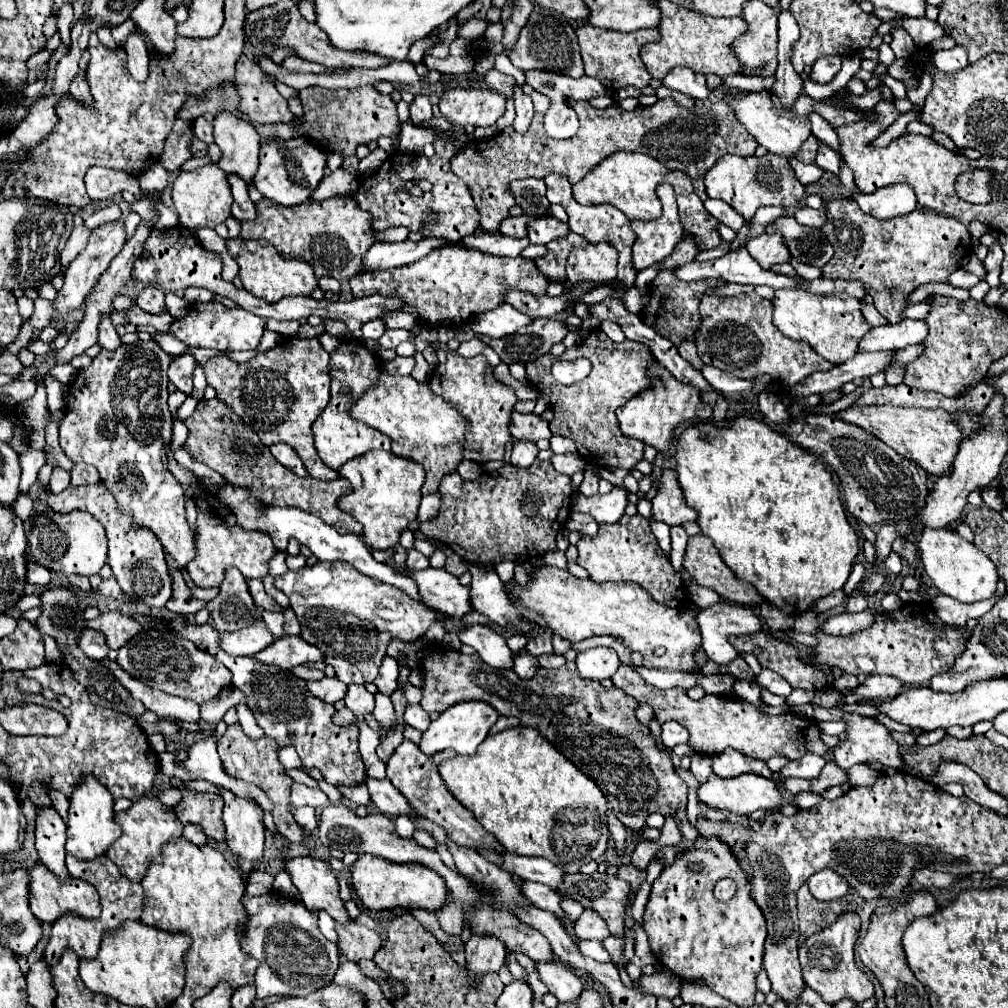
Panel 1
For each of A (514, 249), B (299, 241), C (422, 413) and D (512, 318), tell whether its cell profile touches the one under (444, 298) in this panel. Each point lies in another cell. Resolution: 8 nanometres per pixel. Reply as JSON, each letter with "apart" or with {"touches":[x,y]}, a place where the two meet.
{"A":{"touches":[488,252]},"B":{"touches":[349,284]},"C":"apart","D":{"touches":[485,312]}}

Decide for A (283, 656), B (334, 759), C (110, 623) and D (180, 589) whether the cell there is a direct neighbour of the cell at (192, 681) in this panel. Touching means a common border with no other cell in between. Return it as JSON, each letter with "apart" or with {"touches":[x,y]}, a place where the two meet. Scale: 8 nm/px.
{"A":"apart","B":{"touches":[205,651]},"C":{"touches":[131,637]},"D":"apart"}

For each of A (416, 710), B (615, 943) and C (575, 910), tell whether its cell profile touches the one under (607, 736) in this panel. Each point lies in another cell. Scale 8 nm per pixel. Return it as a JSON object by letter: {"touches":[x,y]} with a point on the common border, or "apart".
{"A":{"touches":[423,708]},"B":"apart","C":"apart"}

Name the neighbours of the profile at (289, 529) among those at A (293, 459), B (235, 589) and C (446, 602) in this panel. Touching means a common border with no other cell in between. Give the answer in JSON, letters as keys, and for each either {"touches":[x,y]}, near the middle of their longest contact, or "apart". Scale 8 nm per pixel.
{"A":"apart","B":"apart","C":{"touches":[414,580]}}

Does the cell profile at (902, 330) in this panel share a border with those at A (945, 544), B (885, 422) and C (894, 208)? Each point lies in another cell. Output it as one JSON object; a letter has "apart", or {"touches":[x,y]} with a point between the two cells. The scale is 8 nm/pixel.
{"A":"apart","B":"apart","C":"apart"}

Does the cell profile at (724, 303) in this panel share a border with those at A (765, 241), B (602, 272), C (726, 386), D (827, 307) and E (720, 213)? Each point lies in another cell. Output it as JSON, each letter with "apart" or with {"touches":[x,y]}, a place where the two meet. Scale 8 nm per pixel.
{"A":"apart","B":"apart","C":{"touches":[728,373]},"D":{"touches":[797,339]},"E":"apart"}

